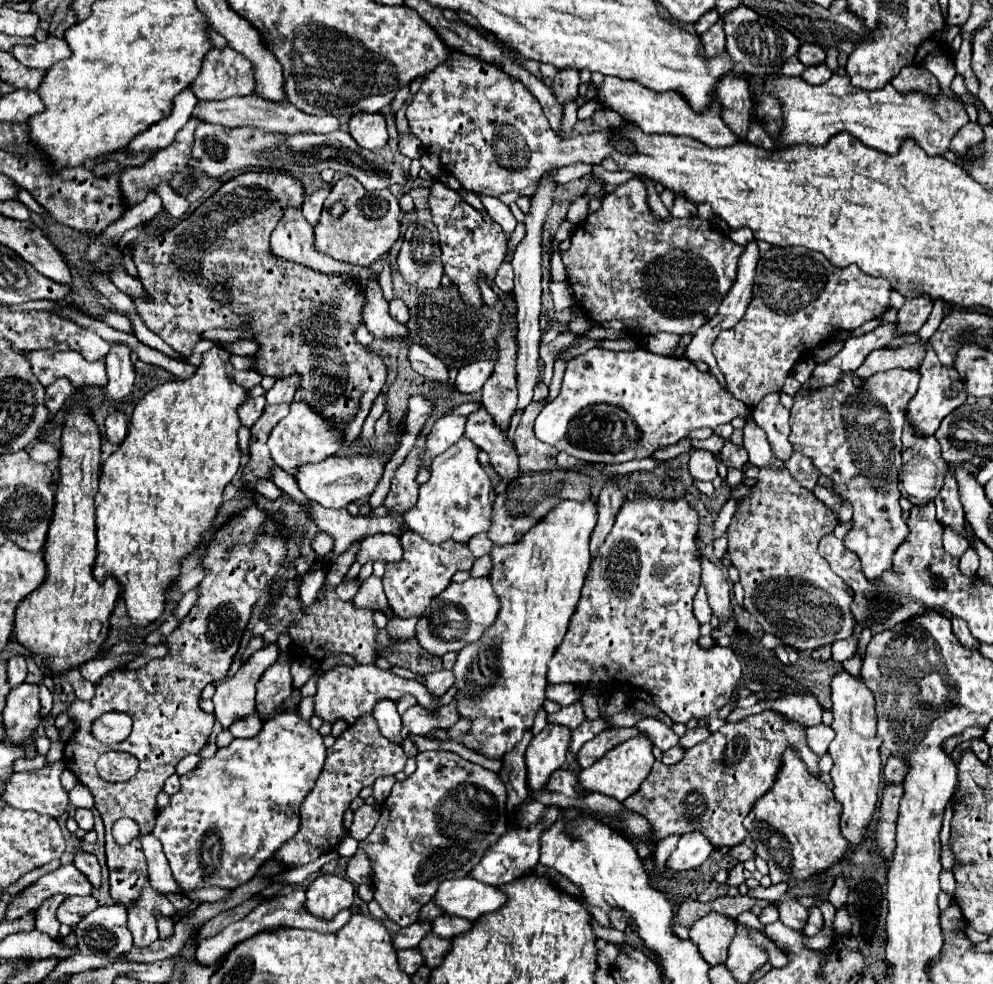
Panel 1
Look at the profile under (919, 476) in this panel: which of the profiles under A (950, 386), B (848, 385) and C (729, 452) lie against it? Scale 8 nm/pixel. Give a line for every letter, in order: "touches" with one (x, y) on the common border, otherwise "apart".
A: touches (915, 432)
B: touches (900, 458)
C: apart

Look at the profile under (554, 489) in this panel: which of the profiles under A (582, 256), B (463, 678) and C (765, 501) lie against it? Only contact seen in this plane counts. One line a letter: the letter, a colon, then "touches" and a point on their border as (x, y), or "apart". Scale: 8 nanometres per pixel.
A: apart
B: touches (542, 519)
C: apart

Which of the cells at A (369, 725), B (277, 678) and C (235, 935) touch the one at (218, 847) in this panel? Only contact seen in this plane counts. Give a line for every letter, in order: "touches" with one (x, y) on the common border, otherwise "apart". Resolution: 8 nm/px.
A: touches (301, 804)
B: touches (271, 716)
C: apart

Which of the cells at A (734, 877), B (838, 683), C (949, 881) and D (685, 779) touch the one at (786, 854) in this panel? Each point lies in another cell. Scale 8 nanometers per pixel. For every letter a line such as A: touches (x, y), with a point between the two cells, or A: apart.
A: apart
B: touches (839, 815)
C: apart
D: touches (775, 782)

